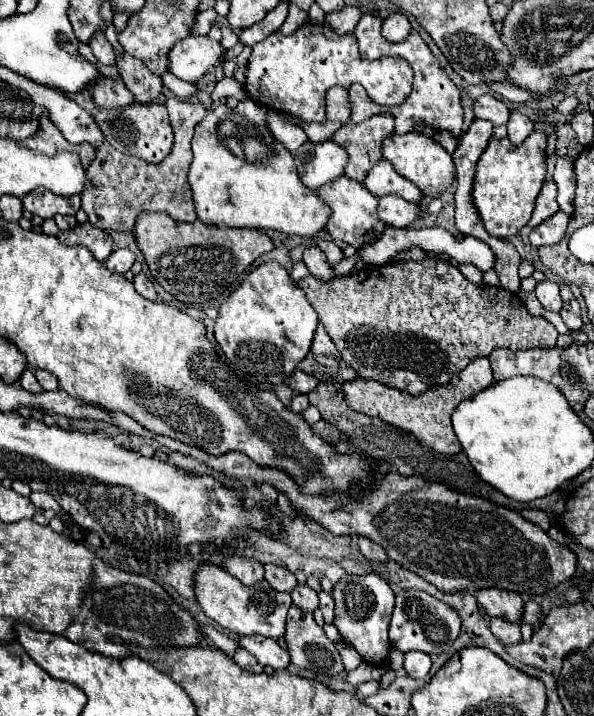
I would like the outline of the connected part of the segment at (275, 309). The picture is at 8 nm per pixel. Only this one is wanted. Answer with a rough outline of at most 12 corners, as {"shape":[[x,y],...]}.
{"shape":[[277,261],[223,301],[213,333],[243,375],[285,383],[317,313]]}

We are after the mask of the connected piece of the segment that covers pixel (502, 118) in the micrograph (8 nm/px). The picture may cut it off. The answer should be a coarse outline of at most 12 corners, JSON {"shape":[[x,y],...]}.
{"shape":[[493,95],[473,103],[475,117],[493,125],[507,125],[509,109]]}

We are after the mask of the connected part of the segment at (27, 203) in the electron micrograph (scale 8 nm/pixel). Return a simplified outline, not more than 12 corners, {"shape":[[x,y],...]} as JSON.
{"shape":[[51,191],[23,195],[23,207],[41,219],[57,213],[75,215],[81,197],[51,195]]}

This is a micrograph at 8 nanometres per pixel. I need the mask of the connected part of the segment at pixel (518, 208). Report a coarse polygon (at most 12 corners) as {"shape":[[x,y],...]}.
{"shape":[[547,135],[491,139],[473,201],[493,237],[531,219]]}

